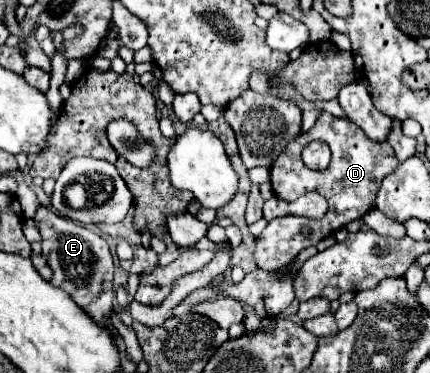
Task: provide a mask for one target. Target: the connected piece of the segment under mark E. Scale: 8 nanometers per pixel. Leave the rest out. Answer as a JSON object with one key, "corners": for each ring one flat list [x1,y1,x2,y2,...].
{"corners":[[40,205,34,215,34,223,42,235,42,255,48,259,48,267,52,269,50,283,54,287,64,289,70,299,84,309,84,313,100,327,108,327,108,319,112,317,112,301,114,301,114,261,108,249,108,243,94,231,78,225,72,219,60,217,48,207]]}

